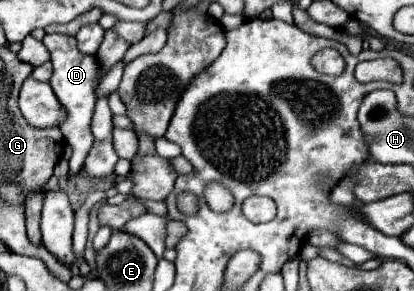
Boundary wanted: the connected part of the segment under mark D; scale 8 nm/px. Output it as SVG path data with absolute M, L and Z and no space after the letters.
M45 34L43 38L43 44L45 48L49 50L51 54L51 64L53 64L53 76L51 76L51 88L57 96L57 100L61 102L61 106L65 108L65 118L63 122L59 124L67 144L73 148L73 154L71 154L71 160L69 160L69 166L71 166L71 172L69 174L79 174L81 166L83 166L83 160L93 144L93 136L91 136L91 130L89 130L89 124L91 124L91 116L93 116L93 106L97 102L95 98L95 88L97 88L97 78L99 78L99 66L95 64L95 56L89 56L89 54L81 54L77 50L77 44L75 44L75 38L73 36L63 36L63 34Z

